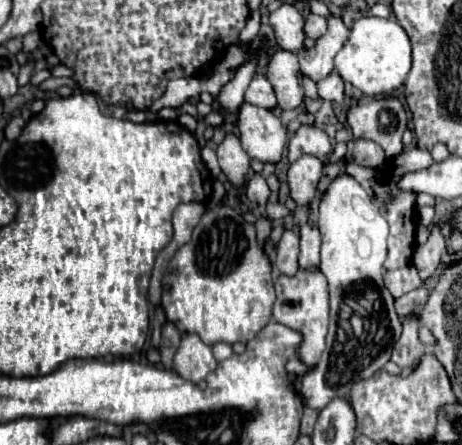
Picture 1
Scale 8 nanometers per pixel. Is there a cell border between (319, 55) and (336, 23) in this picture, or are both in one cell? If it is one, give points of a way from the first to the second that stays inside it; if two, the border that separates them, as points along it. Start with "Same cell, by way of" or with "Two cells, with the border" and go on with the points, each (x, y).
Same cell, by way of (335, 41)

